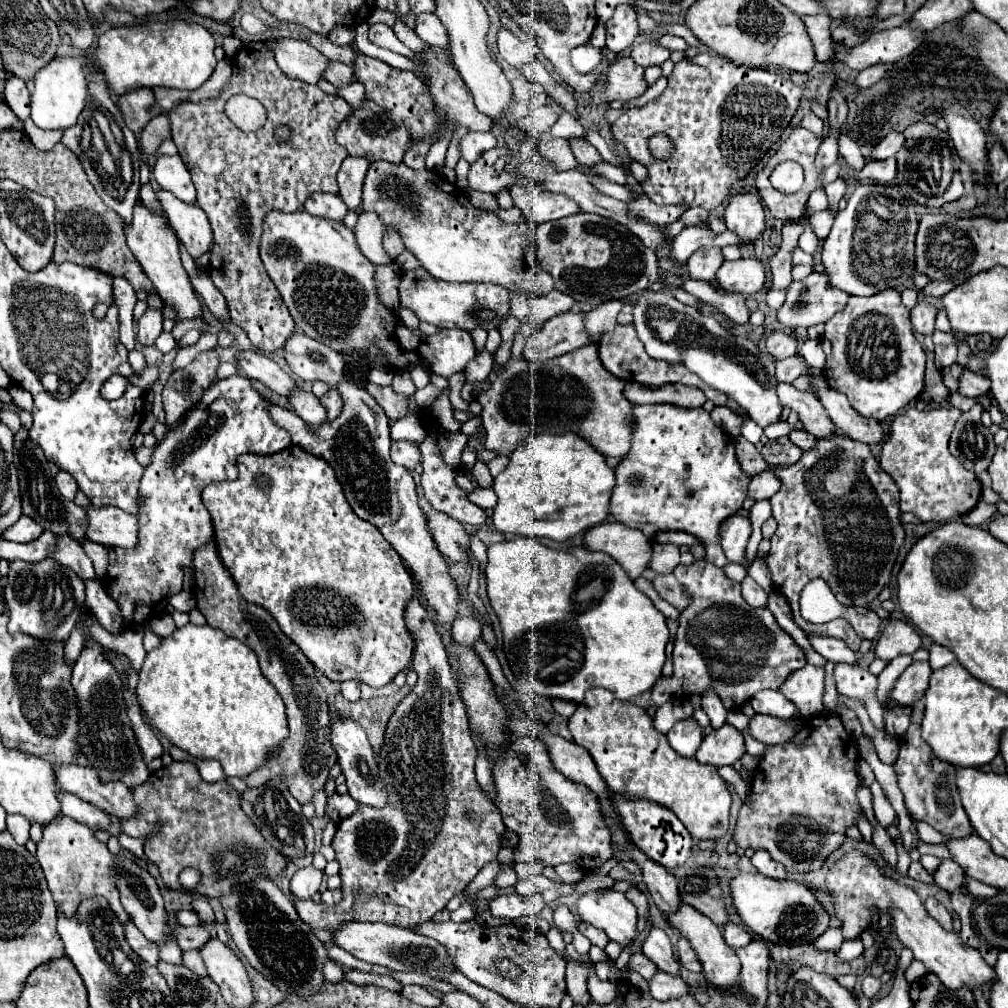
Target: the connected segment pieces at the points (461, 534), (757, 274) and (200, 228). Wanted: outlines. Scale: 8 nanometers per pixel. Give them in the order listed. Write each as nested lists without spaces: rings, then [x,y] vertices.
[[[430,509],[426,513],[426,519],[428,519],[428,531],[432,539],[436,539],[438,551],[450,561],[466,561],[468,533],[464,531],[462,523],[444,513],[438,513],[436,509]]]
[[[760,259],[724,261],[716,271],[716,287],[724,293],[754,295],[764,287],[764,263]]]
[[[158,189],[156,199],[160,201],[168,223],[176,231],[180,243],[188,249],[192,257],[200,257],[212,247],[212,229],[204,211],[194,203],[184,203],[172,193]]]

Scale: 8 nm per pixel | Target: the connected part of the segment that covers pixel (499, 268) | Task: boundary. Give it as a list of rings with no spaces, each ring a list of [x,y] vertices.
[[[370,163],[362,189],[362,211],[376,213],[384,229],[396,229],[404,249],[436,279],[452,283],[492,281],[506,289],[520,287],[520,291],[532,291],[532,295],[554,289],[552,277],[532,255],[536,235],[530,223],[504,223],[498,215],[472,207],[464,191],[458,197],[456,187],[442,181],[434,171],[414,171],[404,163]]]

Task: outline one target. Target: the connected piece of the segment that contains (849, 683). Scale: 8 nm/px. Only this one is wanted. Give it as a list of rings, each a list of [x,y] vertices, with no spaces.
[[[836,663],[834,681],[836,681],[836,689],[840,695],[862,701],[870,713],[874,727],[884,729],[884,711],[882,711],[882,705],[878,705],[878,701],[874,697],[876,677],[870,675],[870,671],[858,667],[858,665]]]

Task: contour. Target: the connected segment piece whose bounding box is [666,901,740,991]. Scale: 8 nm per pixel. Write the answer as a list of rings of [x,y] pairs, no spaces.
[[[680,901],[680,907],[676,911],[672,911],[668,915],[668,925],[672,929],[676,929],[682,937],[686,937],[692,945],[692,949],[696,951],[700,963],[702,963],[702,969],[704,969],[704,977],[710,985],[718,987],[718,989],[724,989],[724,991],[738,991],[738,973],[740,973],[740,961],[736,959],[734,951],[724,943],[724,937],[718,929],[718,925],[714,925],[708,917],[700,915],[696,909],[688,907],[688,903],[682,903]]]

